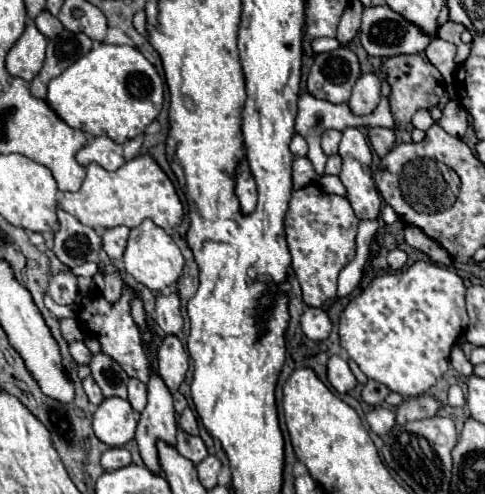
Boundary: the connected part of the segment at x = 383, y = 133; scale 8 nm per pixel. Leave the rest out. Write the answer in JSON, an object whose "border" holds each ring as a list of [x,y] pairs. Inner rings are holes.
{"border":[[[369,128],[369,140],[379,156],[387,154],[395,146],[395,134],[389,128]]]}

